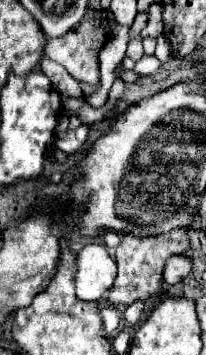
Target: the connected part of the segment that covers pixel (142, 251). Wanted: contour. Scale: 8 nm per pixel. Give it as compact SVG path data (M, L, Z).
M171 230L169 234L161 236L149 236L149 238L137 238L137 236L121 236L121 244L115 250L117 256L117 278L113 288L109 290L109 302L113 306L123 304L129 306L135 300L149 300L159 292L161 278L163 278L163 266L165 260L173 254L181 254L189 248L187 230Z

